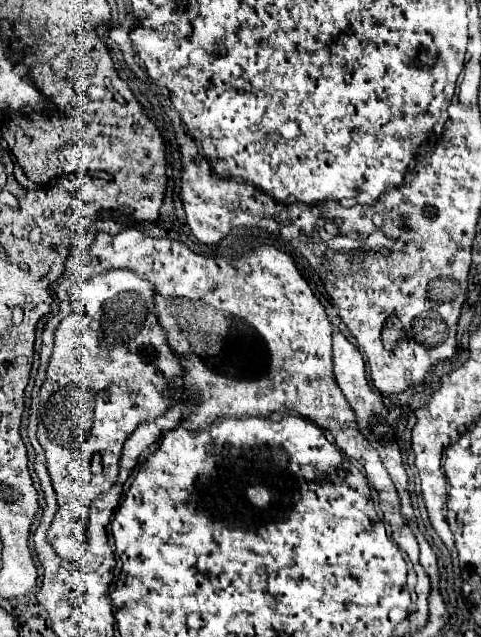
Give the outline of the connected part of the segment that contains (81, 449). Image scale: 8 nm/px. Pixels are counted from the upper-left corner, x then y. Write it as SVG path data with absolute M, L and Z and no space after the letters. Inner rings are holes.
M109 270L105 274L97 274L91 276L85 282L75 284L69 290L69 306L71 306L71 314L67 318L63 318L55 330L55 344L53 344L53 354L47 366L47 376L45 382L39 390L39 428L37 428L37 440L41 444L41 448L45 450L45 462L47 462L47 470L53 482L53 488L57 492L57 504L59 510L51 522L51 530L47 532L47 540L51 542L53 550L57 552L57 556L61 556L63 560L69 562L77 562L87 546L87 528L89 528L89 510L91 510L91 502L93 498L105 494L111 490L113 482L117 482L117 472L119 472L119 458L121 458L121 450L125 440L129 438L129 434L133 434L133 430L141 424L141 422L151 422L153 418L159 418L161 414L165 414L165 410L169 410L171 404L177 402L197 402L197 396L187 394L185 386L183 386L183 374L185 368L181 366L181 358L169 348L169 344L165 342L165 330L161 330L157 314L155 314L155 302L153 302L153 284L139 278L137 274L129 272L129 270Z

